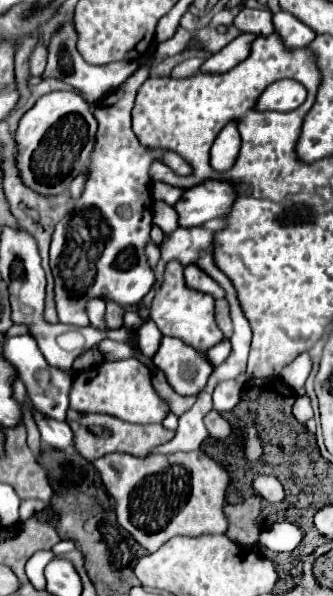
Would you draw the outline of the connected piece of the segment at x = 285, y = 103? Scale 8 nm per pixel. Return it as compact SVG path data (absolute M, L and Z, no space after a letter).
M282 79L272 83L258 99L260 111L294 111L304 103L306 89L298 81Z

